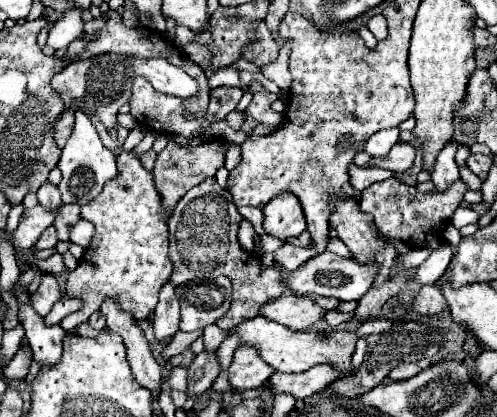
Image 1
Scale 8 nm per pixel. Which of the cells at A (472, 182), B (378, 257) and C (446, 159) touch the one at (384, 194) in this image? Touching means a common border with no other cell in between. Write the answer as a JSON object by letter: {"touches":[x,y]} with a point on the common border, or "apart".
{"A":{"touches":[464,183]},"B":{"touches":[372,218]},"C":{"touches":[448,187]}}

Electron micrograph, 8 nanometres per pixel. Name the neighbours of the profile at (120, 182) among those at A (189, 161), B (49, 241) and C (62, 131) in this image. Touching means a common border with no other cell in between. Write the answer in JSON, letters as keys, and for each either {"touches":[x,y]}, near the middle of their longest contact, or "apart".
{"A":{"touches":[158,192]},"B":"apart","C":"apart"}

